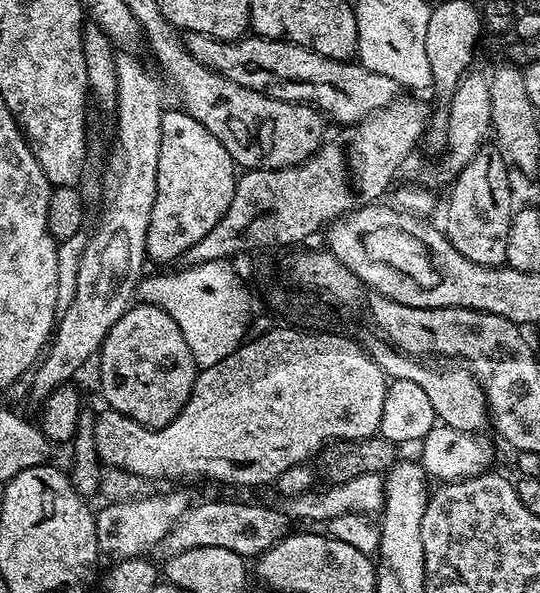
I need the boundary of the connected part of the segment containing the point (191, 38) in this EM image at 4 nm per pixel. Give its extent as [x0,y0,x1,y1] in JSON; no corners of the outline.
[182,32,401,125]

